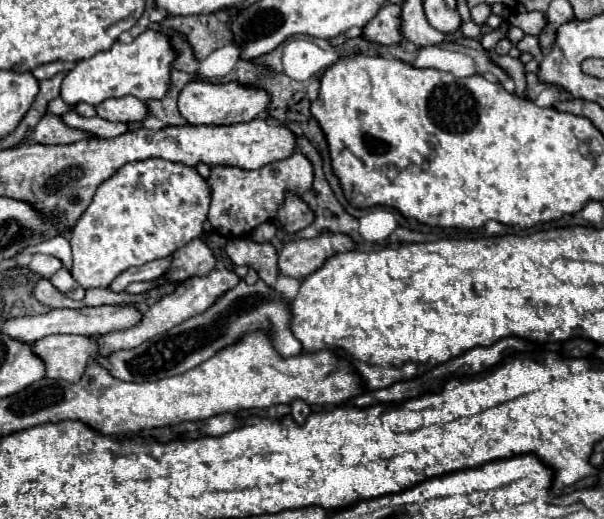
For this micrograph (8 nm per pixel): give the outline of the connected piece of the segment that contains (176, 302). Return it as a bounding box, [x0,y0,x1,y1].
[99,266,239,354]

